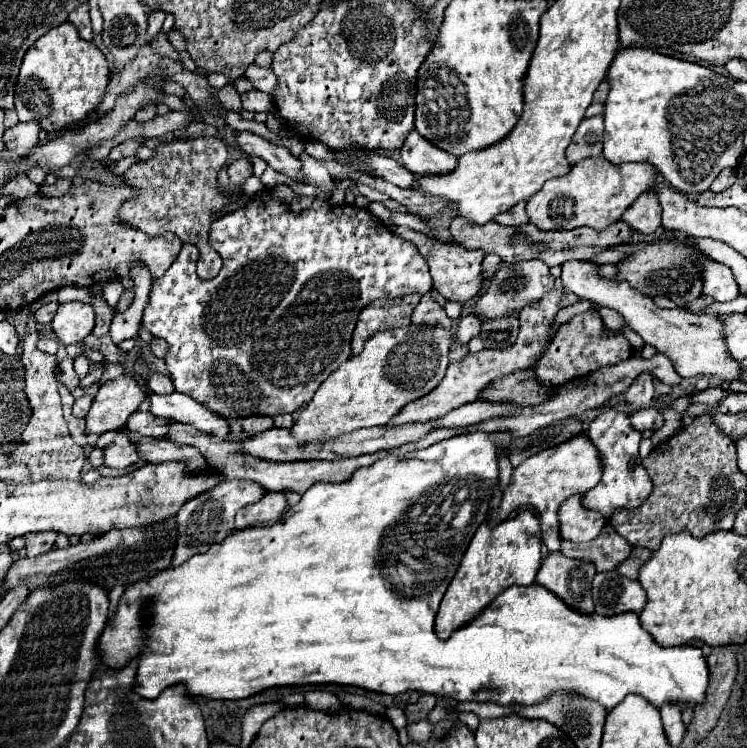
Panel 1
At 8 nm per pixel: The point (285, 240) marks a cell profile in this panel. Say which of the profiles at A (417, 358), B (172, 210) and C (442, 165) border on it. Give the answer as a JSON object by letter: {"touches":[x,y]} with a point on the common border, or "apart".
{"A":{"touches":[325,379]},"B":{"touches":[199,255]},"C":"apart"}

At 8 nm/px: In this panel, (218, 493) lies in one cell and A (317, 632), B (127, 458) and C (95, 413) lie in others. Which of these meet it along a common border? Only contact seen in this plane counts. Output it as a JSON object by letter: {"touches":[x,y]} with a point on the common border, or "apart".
{"A":{"touches":[204,552]},"B":"apart","C":"apart"}

